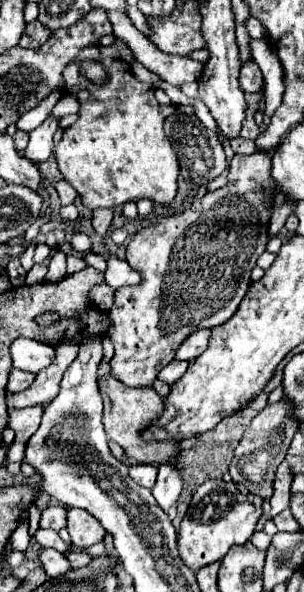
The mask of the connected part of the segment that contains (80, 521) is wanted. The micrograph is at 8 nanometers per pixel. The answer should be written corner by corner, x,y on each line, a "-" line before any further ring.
70,508
68,510
68,532
72,536
72,544
78,548
88,548
92,544
98,544
104,540
106,530
102,530
102,524
94,520
94,516
86,510

